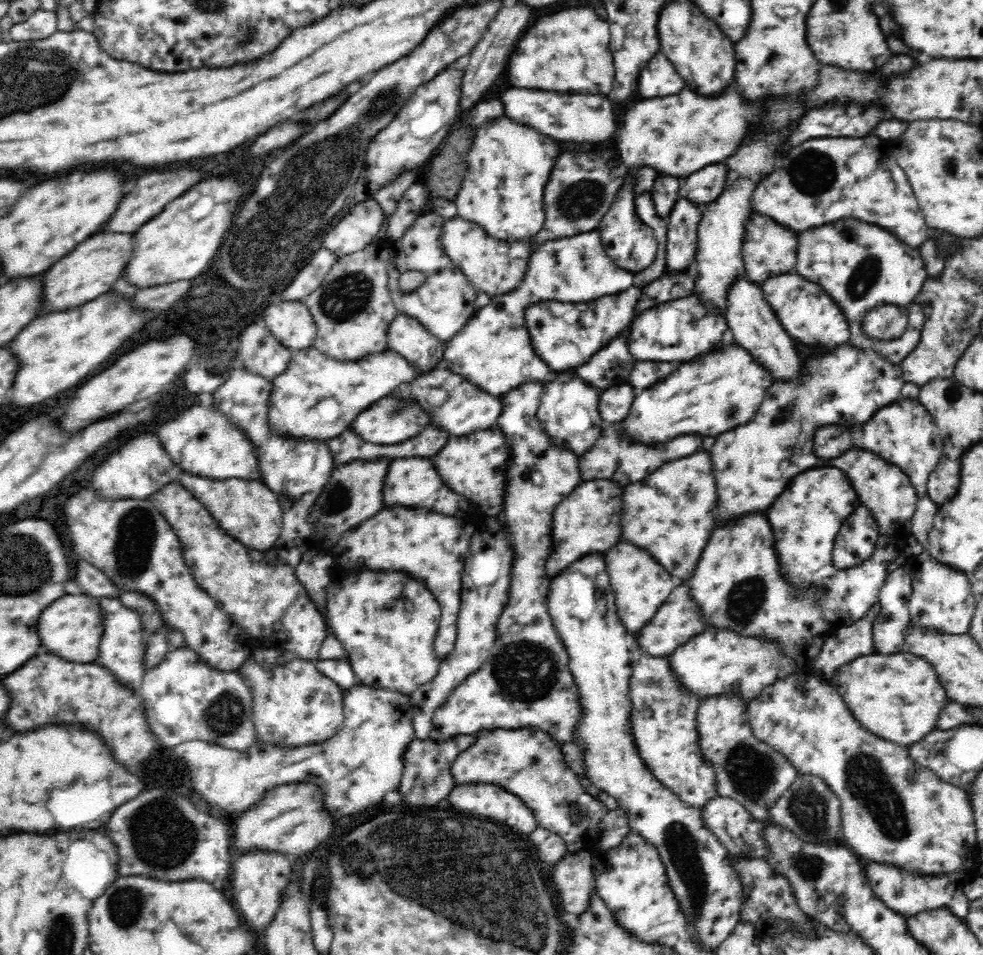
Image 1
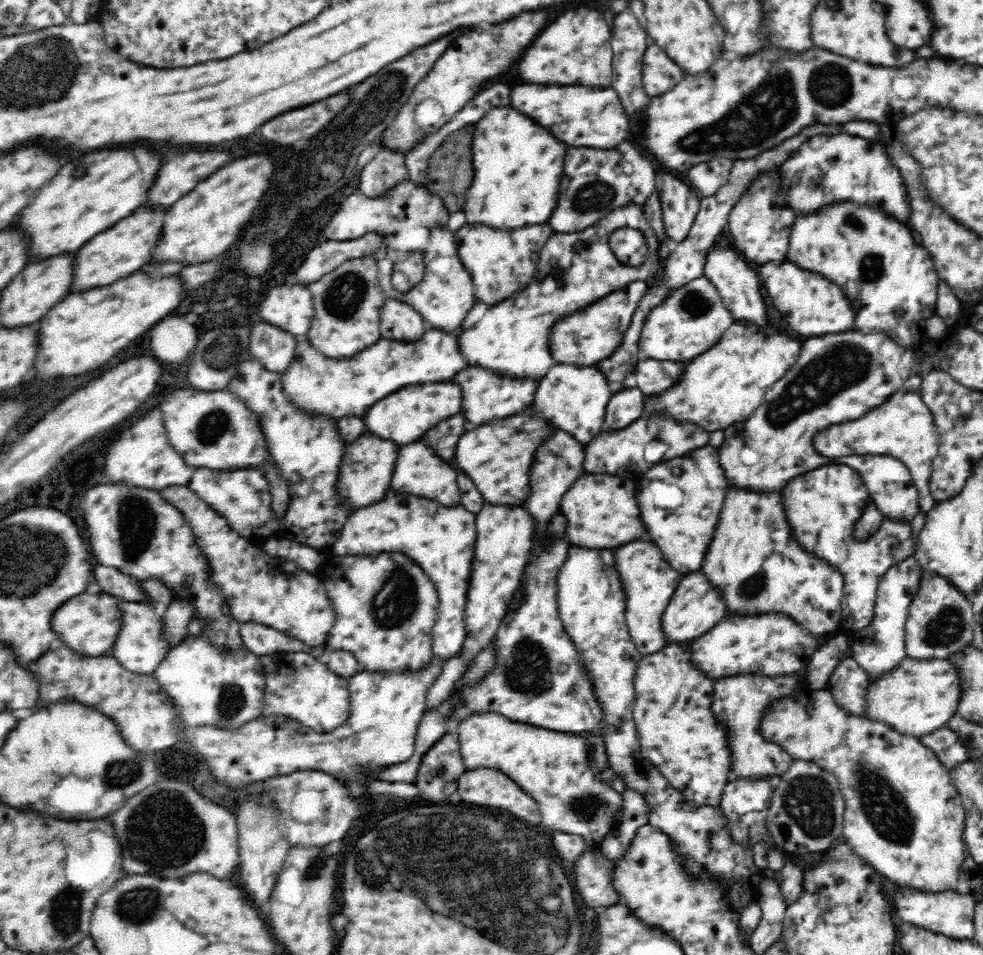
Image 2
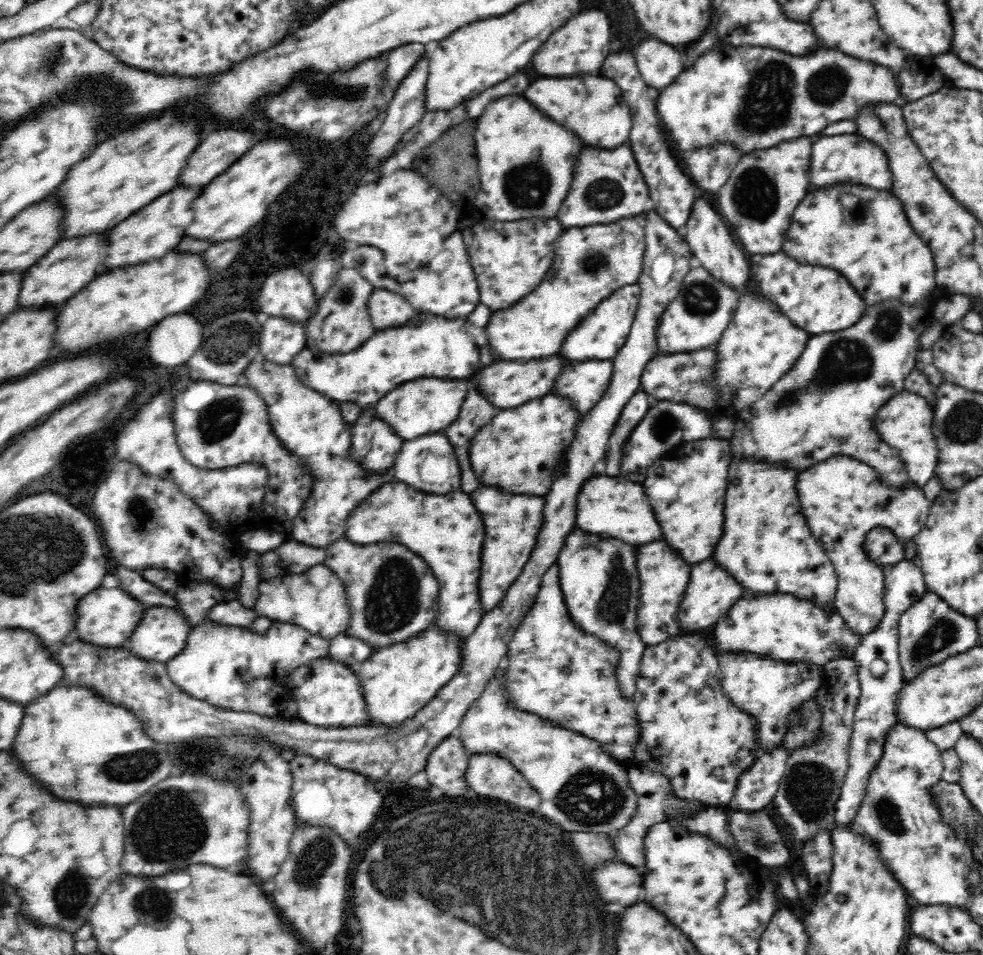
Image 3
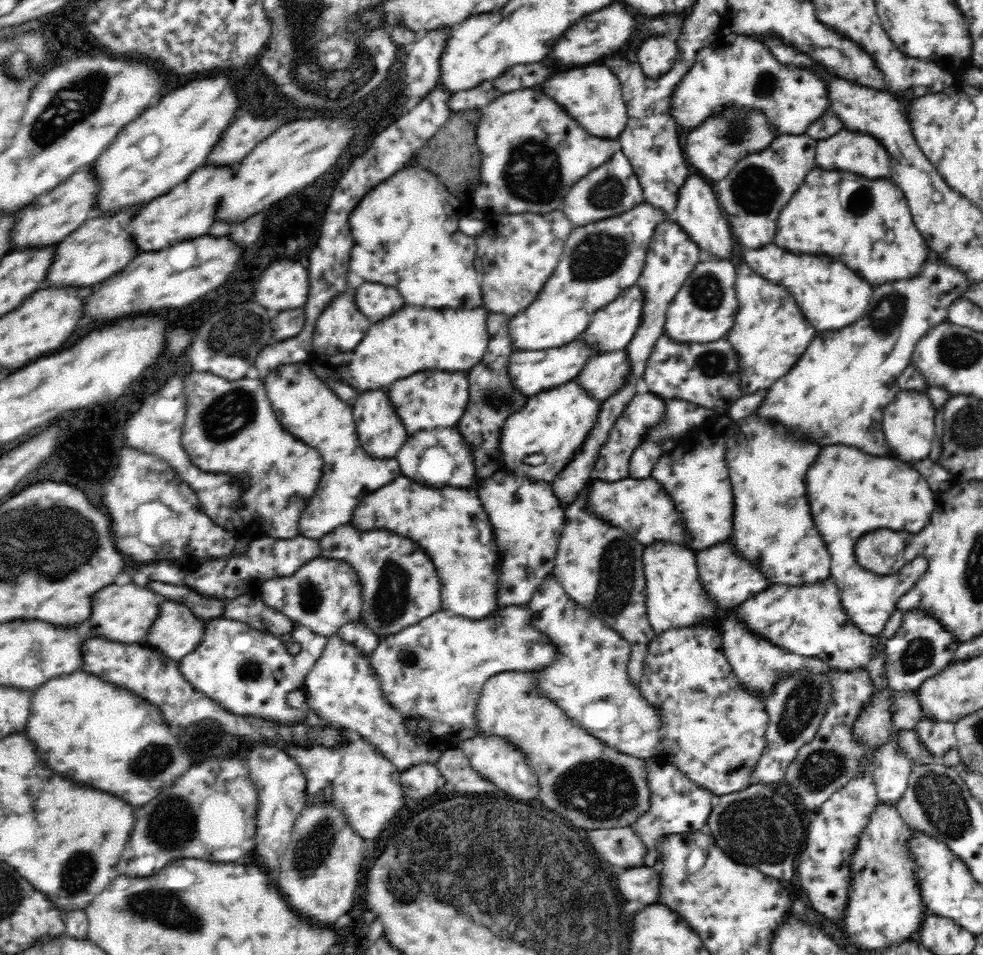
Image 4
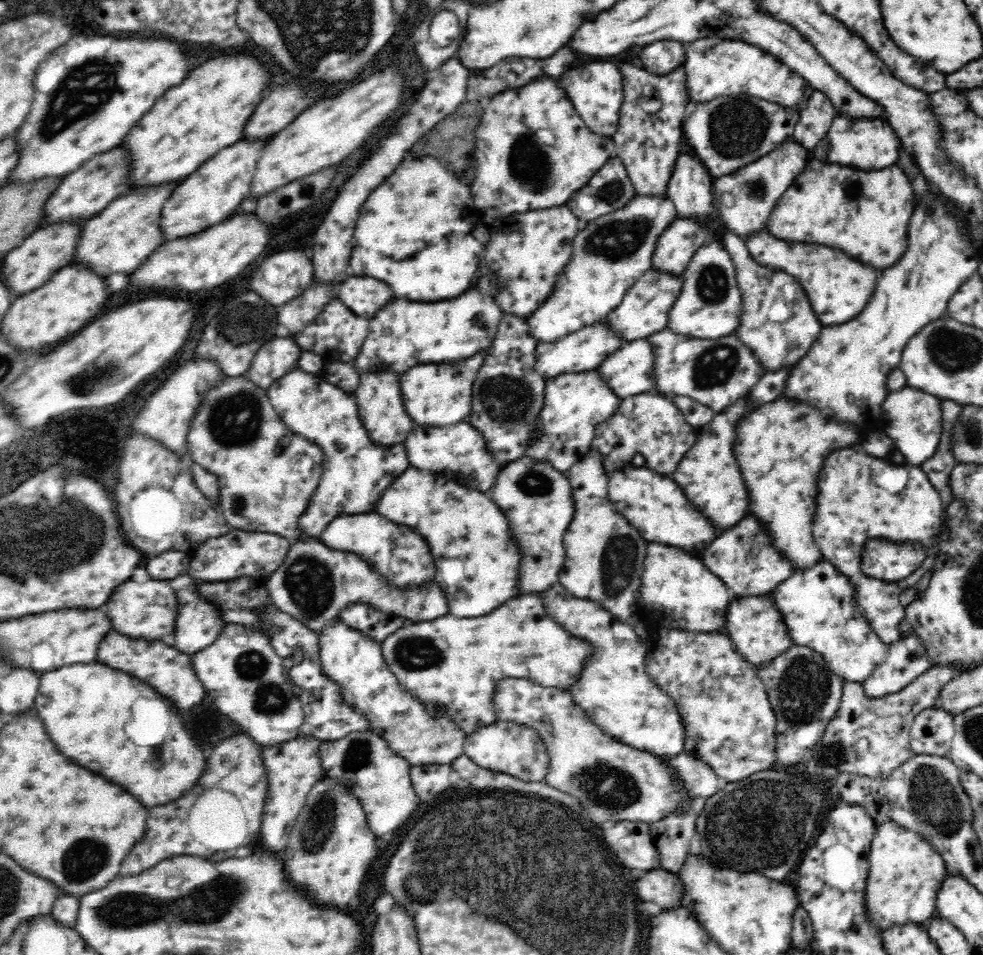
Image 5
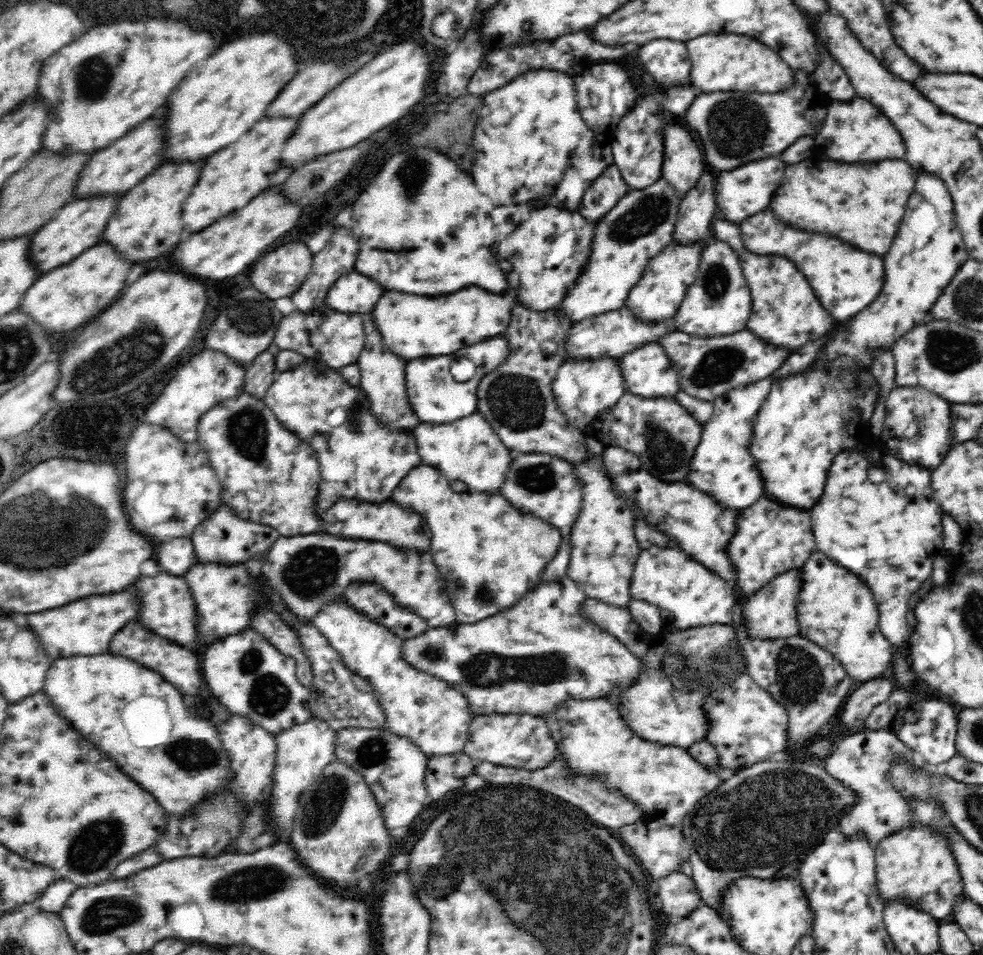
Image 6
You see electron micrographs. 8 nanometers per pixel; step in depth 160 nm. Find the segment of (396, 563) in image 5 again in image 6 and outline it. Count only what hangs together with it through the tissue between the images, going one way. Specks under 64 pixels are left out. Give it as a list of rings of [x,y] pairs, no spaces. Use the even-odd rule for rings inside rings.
[[[340,498],[324,514],[328,534],[346,538],[380,539],[400,547],[400,549],[428,549],[431,544],[431,531],[422,514],[401,506],[395,499],[381,502],[365,502],[358,498]]]

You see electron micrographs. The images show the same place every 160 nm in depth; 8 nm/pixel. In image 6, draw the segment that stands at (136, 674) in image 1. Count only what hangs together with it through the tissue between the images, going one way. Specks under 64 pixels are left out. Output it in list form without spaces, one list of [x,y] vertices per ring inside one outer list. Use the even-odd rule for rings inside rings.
[[[199,562],[193,565],[184,575],[192,595],[196,599],[196,605],[200,613],[201,636],[197,648],[208,644],[230,634],[244,632],[252,629],[252,618],[262,610],[271,610],[277,617],[292,630],[300,629],[307,625],[310,620],[303,620],[295,610],[290,609],[272,585],[271,579],[262,571],[258,576],[250,574],[245,562],[234,562],[232,564],[220,562]]]

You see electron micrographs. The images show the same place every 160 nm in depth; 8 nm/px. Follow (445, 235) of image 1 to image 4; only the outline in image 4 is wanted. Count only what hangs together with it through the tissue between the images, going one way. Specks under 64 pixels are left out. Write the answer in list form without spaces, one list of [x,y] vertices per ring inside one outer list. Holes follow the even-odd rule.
[[[560,210],[548,214],[510,214],[502,216],[498,224],[488,226],[486,234],[476,238],[478,258],[484,264],[482,296],[486,308],[509,318],[526,310],[542,293],[546,280],[562,260],[564,244],[574,227]]]

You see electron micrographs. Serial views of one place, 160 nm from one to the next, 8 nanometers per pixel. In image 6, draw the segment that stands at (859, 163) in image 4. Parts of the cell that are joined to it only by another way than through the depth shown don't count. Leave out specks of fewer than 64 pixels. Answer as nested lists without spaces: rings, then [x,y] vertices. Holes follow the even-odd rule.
[[[856,97],[850,102],[833,101],[828,108],[824,126],[814,137],[814,146],[824,158],[842,162],[862,162],[862,160],[903,160],[906,145],[900,131],[892,121],[870,101]]]

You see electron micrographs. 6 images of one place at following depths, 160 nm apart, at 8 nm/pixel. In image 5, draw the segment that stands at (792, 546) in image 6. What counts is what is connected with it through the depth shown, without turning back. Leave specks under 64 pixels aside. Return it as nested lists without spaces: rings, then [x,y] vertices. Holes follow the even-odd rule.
[[[749,512],[736,526],[723,530],[721,536],[704,550],[700,559],[732,589],[736,598],[764,595],[790,578],[796,570],[793,561],[775,546],[772,539],[773,534],[767,524]]]

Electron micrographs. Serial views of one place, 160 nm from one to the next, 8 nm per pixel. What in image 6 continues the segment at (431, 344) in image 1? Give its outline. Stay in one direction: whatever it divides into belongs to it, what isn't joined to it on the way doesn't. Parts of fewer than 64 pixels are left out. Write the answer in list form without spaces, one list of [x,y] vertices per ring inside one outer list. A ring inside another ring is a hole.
[[[352,271],[342,275],[328,288],[322,306],[339,313],[366,314],[376,306],[382,290],[375,280]]]

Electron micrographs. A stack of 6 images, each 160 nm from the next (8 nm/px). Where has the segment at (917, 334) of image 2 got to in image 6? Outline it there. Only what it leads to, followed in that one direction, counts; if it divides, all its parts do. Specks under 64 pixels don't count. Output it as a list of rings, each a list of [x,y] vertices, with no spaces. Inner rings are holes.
[[[885,159],[882,162],[834,162],[834,160],[820,160],[814,162],[802,160],[796,164],[787,165],[784,169],[780,186],[774,191],[771,207],[776,216],[792,226],[816,232],[828,232],[829,235],[838,238],[848,238],[854,246],[863,251],[876,254],[888,252],[892,238],[900,226],[900,220],[905,213],[907,200],[910,198],[917,170],[904,159]]]

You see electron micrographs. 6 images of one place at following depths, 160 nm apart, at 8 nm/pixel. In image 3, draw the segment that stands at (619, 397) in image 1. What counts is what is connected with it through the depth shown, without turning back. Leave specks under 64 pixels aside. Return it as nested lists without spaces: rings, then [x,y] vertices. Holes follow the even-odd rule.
[[[643,390],[636,392],[636,396],[630,398],[630,402],[626,403],[624,410],[612,430],[612,436],[608,442],[608,453],[606,454],[606,476],[618,477],[621,475],[620,468],[622,464],[622,450],[628,442],[628,438],[632,436],[632,430],[635,430],[636,426],[642,422],[648,414],[648,410],[651,409],[652,399]]]

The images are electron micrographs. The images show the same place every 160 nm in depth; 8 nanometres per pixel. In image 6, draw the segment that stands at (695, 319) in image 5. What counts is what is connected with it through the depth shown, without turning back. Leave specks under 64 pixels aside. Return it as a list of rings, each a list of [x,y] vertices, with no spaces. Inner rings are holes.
[[[712,236],[704,246],[698,278],[688,288],[685,300],[671,318],[671,322],[677,331],[701,337],[734,334],[746,329],[752,314],[752,300],[751,290],[736,251],[728,243]]]

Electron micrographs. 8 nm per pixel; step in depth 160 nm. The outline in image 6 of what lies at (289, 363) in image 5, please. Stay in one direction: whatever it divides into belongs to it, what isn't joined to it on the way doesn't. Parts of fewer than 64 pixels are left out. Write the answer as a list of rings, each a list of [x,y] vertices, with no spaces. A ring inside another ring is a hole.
[[[262,352],[246,365],[245,393],[256,400],[263,400],[275,375],[273,356],[269,352]]]

